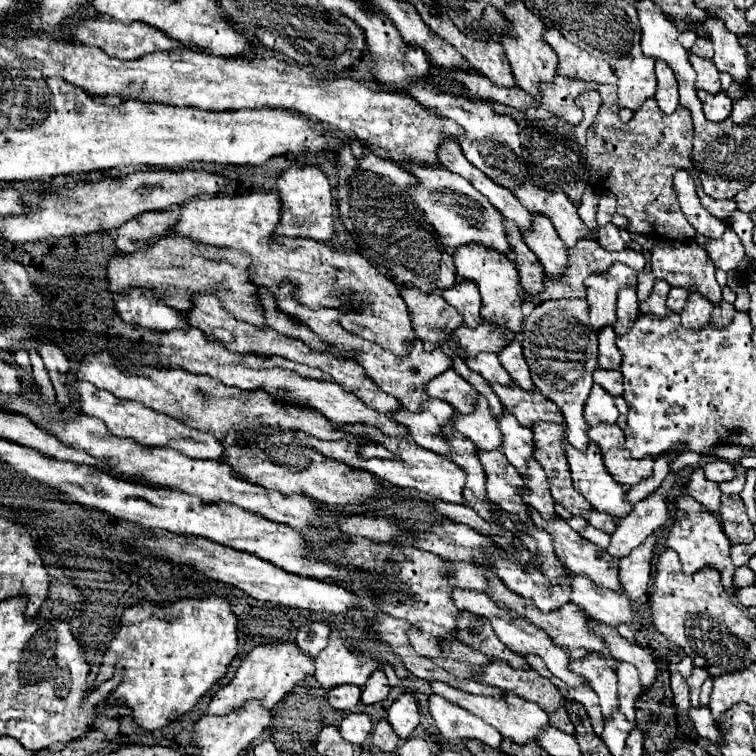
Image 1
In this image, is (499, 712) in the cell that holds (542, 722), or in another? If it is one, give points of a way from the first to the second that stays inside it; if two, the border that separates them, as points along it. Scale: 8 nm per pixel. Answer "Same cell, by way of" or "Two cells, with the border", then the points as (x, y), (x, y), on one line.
Same cell, by way of (520, 713)

